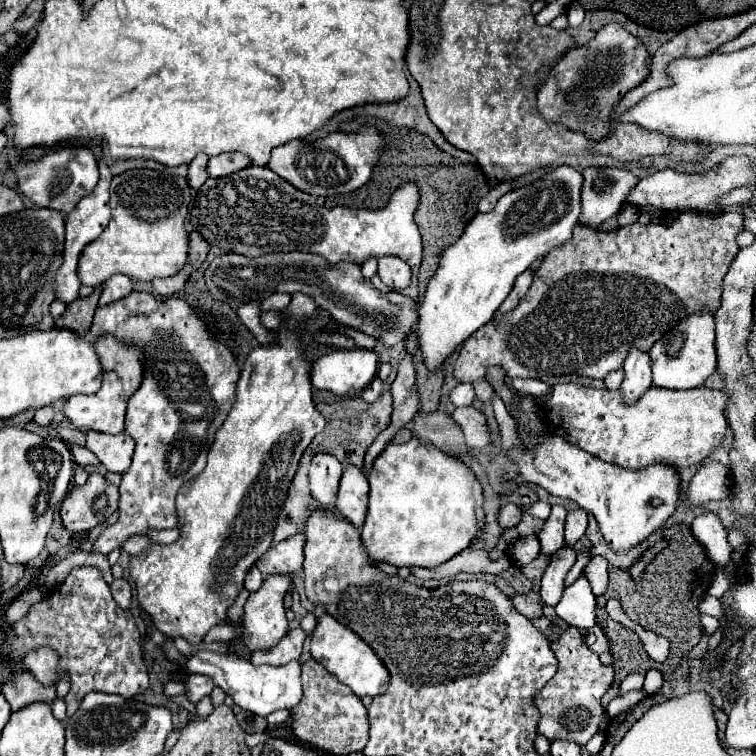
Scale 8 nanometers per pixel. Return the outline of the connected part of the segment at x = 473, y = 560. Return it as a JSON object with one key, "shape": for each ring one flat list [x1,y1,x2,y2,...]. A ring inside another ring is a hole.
{"shape":[[467,547,461,553,457,553,453,559,431,567,431,569,421,569,421,567,413,567,411,573,415,577,421,579,441,579,441,577,451,577,457,575,461,571,465,573,501,573,511,565,511,557,505,555,499,561,489,561,489,553,487,551,479,551,475,547]]}

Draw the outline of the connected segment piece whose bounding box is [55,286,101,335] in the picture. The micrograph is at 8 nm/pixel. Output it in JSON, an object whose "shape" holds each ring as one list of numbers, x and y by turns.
{"shape":[[101,286,88,297,78,297,67,305,64,313,55,320,55,329,71,329,77,335,85,335,91,327,95,309,101,294]]}

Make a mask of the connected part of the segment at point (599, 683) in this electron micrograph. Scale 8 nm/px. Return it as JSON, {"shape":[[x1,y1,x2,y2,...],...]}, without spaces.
{"shape":[[569,627,561,635,561,639,551,641,551,651,557,657,559,667,553,679,533,699,535,707,541,713,537,733,545,735,549,741,563,739,585,745,599,731,599,721,605,713,601,707,601,697,613,683,613,667,605,667,599,657,583,645,579,629,575,627]]}

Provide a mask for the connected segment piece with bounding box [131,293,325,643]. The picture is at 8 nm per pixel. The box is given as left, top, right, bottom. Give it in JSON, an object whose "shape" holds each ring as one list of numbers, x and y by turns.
{"shape":[[295,293,287,307,289,321,277,331,277,345,253,349,237,383,237,399,215,435,207,455,207,467,177,493,179,541,171,545,153,545,147,555,133,557,131,577,137,583,139,605,151,615,157,631,169,639,183,637,187,643,201,643,207,631,227,617,227,609,243,589,245,573,271,547,277,513,287,497,287,489,297,471,299,459,311,439,323,431,325,417,311,401,311,363,305,359,295,327,313,315,317,305,303,293]]}

